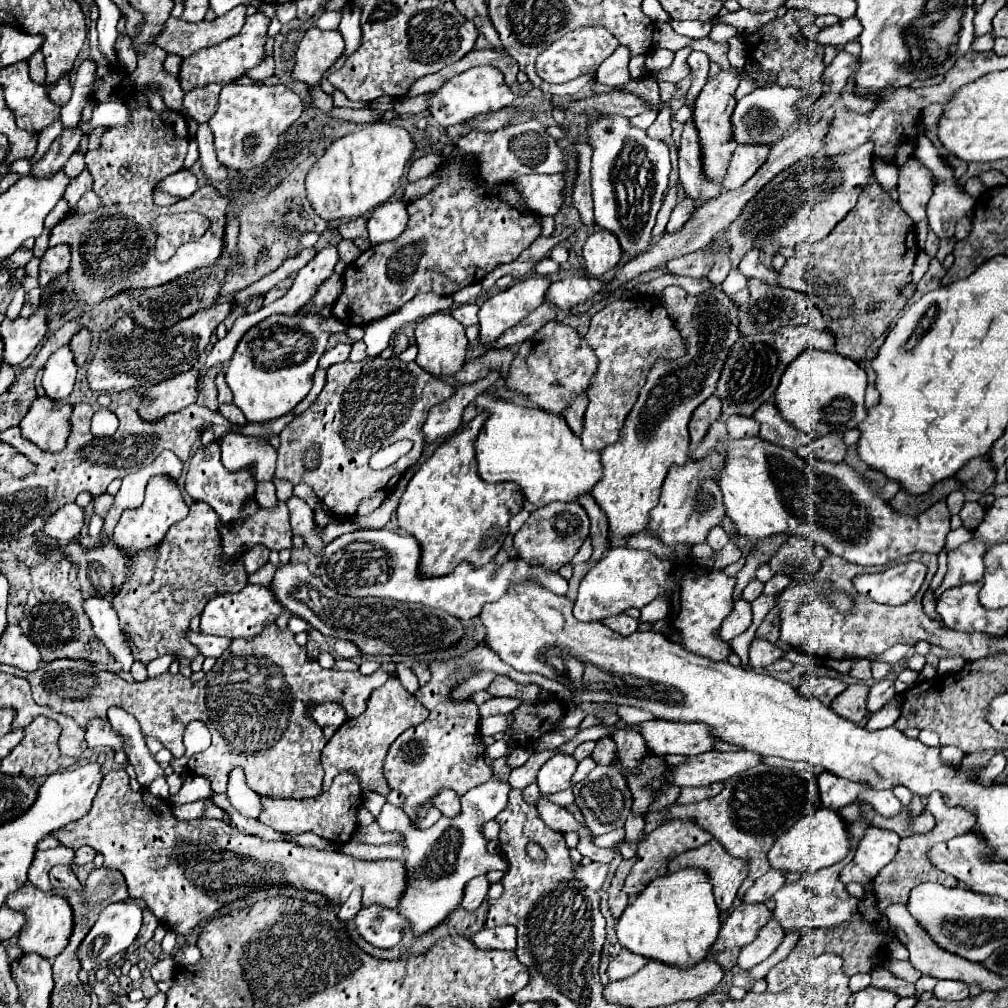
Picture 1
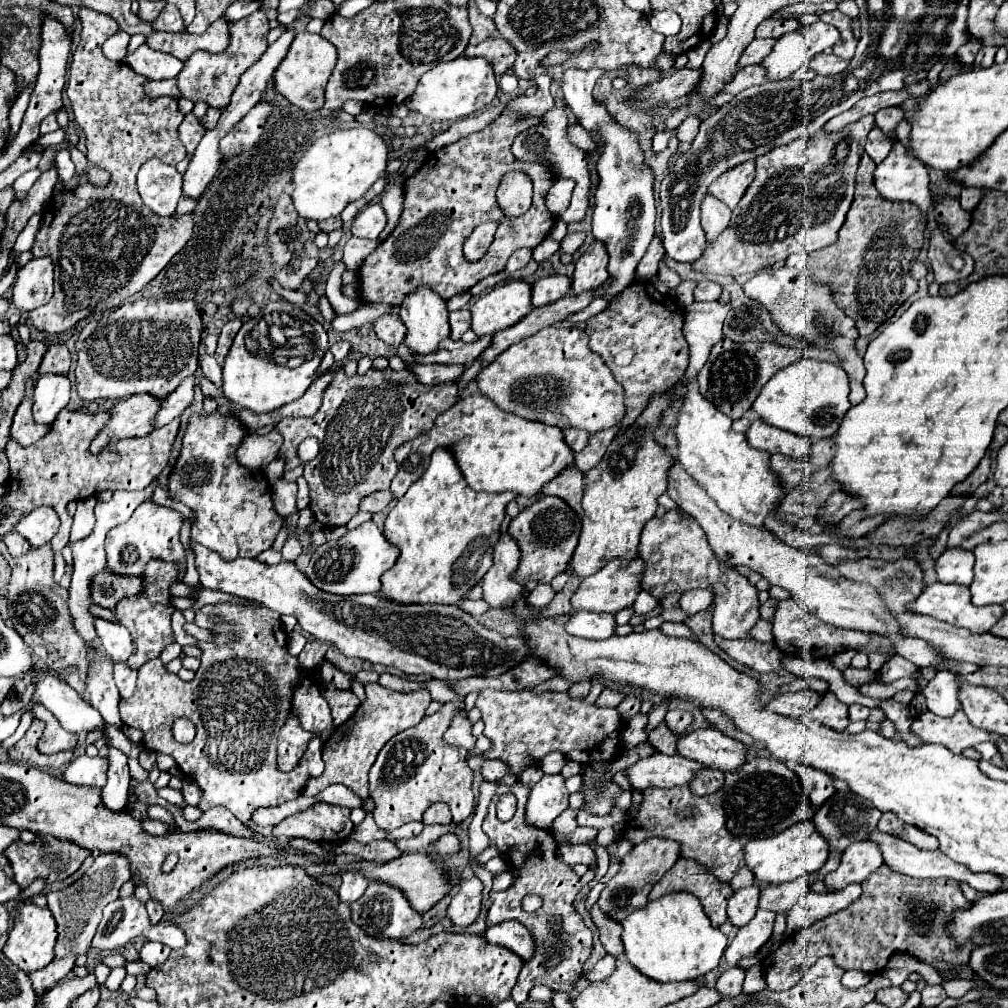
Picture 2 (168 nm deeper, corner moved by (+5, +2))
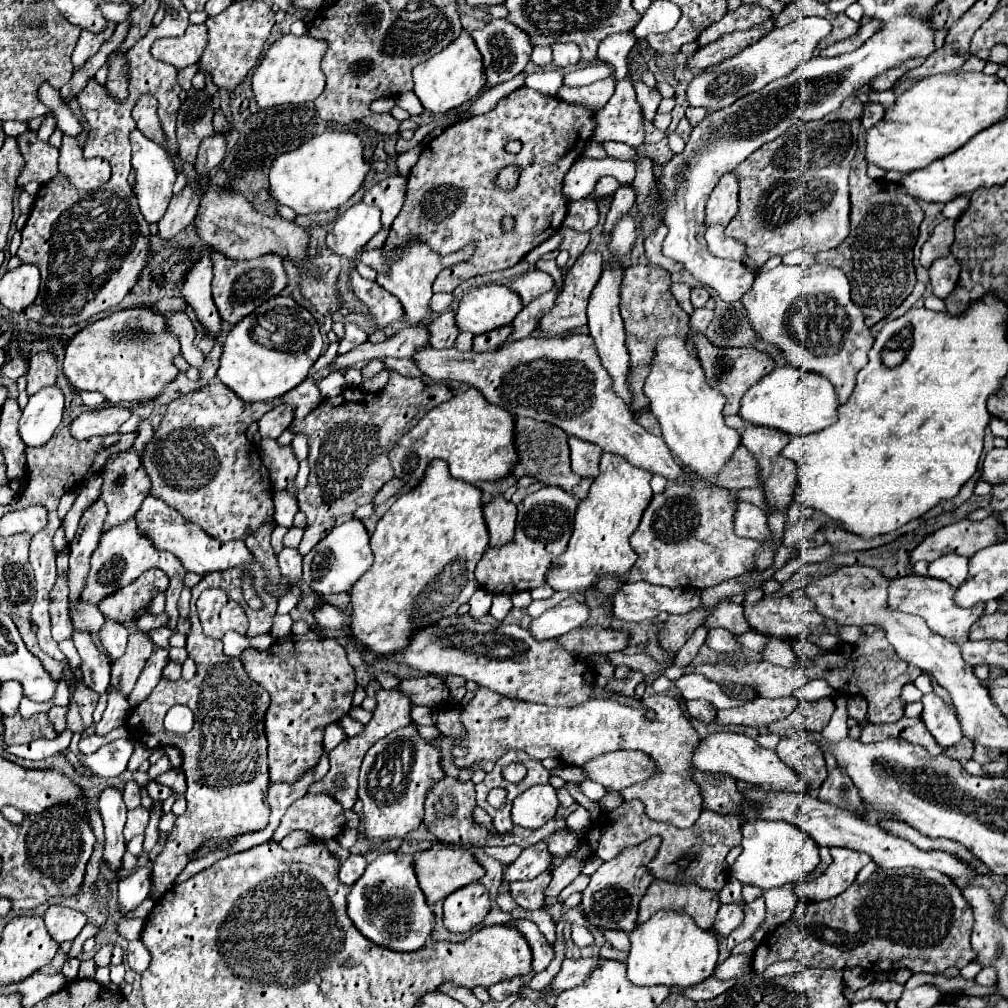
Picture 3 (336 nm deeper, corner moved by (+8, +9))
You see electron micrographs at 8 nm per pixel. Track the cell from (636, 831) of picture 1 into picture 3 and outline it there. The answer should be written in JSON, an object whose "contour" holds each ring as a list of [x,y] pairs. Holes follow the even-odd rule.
{"contour":[[[578,806],[568,818],[566,818],[566,826],[570,828],[570,830],[580,830],[580,828],[584,828],[584,826],[589,825],[591,823],[590,812],[588,808],[584,808],[584,806]]]}

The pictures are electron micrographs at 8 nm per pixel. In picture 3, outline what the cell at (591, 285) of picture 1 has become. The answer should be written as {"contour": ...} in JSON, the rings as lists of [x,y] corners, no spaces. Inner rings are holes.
{"contour":[[[530,270],[530,272],[522,274],[522,276],[518,276],[518,278],[510,284],[510,288],[512,288],[516,294],[520,294],[520,298],[522,298],[524,304],[530,304],[534,298],[550,292],[552,286],[554,286],[552,276],[546,274],[546,272],[542,272],[542,270]]]}

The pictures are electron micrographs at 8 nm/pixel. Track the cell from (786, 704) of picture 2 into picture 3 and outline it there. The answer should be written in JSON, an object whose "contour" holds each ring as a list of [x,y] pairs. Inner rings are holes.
{"contour":[[[758,696],[744,706],[730,708],[730,710],[718,710],[718,724],[746,724],[746,726],[768,726],[780,718],[786,718],[800,700],[796,696],[784,696],[784,698],[764,698]]]}

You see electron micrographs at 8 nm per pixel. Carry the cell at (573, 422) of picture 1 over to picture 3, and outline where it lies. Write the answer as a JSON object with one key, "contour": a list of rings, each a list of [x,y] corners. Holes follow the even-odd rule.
{"contour":[[[568,438],[572,452],[572,470],[580,476],[598,476],[598,462],[602,456],[600,446],[592,446],[592,442],[584,442],[580,438]]]}

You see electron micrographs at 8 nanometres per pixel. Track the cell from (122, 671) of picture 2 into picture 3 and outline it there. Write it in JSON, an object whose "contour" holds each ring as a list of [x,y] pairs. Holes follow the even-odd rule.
{"contour":[[[112,686],[112,690],[108,692],[108,708],[104,710],[104,716],[102,720],[96,724],[96,734],[104,736],[108,734],[110,730],[118,728],[118,726],[124,726],[126,720],[128,720],[128,714],[130,714],[130,704],[128,704],[128,698],[120,694],[120,686]]]}

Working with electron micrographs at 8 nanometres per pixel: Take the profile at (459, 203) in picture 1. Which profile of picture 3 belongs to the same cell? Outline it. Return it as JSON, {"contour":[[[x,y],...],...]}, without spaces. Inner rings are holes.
{"contour":[[[526,86],[502,98],[488,114],[448,126],[438,138],[424,146],[420,160],[408,176],[406,202],[382,248],[384,262],[396,262],[412,240],[426,244],[440,256],[452,254],[466,242],[476,240],[478,252],[474,258],[444,268],[434,280],[434,292],[454,292],[472,276],[518,264],[530,250],[562,228],[568,204],[562,194],[562,178],[572,162],[582,156],[592,130],[592,112]],[[508,140],[522,140],[522,150],[508,154],[504,150]],[[506,164],[518,164],[522,168],[518,188],[512,192],[494,186],[498,170]],[[506,214],[516,220],[512,234],[502,234],[498,228],[500,218]]]}

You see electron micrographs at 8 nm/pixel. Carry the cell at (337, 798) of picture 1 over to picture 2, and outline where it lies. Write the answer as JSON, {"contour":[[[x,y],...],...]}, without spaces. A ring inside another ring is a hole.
{"contour":[[[317,803],[307,811],[295,813],[283,819],[275,829],[273,837],[305,837],[311,841],[333,843],[339,839],[349,838],[354,825],[350,821],[350,809]]]}

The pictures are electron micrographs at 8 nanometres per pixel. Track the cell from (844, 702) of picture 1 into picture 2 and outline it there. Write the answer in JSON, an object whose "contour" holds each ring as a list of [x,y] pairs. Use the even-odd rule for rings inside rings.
{"contour":[[[827,691],[815,709],[811,709],[807,715],[801,715],[801,721],[819,721],[829,729],[845,731],[849,725],[847,705],[841,703],[831,691]]]}

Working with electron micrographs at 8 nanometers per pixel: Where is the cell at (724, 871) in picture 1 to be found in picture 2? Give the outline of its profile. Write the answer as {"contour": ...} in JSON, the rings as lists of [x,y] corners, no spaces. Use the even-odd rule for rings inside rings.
{"contour":[[[683,857],[669,869],[669,873],[663,875],[663,879],[651,889],[649,899],[659,899],[667,893],[687,891],[699,899],[703,905],[703,911],[711,919],[713,927],[719,927],[727,921],[727,901],[733,895],[733,889],[729,883],[715,881],[715,875],[711,875],[703,865],[695,865],[695,861],[683,861]]]}

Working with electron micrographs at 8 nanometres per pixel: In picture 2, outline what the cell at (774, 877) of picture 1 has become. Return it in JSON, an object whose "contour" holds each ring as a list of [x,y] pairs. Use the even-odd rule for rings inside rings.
{"contour":[[[751,885],[733,893],[733,897],[727,903],[727,917],[733,927],[743,927],[755,917],[757,907],[759,907],[759,887]]]}

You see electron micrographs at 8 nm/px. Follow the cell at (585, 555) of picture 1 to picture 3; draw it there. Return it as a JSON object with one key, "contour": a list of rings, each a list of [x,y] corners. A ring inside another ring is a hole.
{"contour":[[[495,594],[489,613],[497,621],[502,622],[512,608],[511,594]]]}

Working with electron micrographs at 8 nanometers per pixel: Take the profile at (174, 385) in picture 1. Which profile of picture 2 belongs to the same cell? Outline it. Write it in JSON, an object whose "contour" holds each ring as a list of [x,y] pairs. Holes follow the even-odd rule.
{"contour":[[[139,395],[129,397],[119,403],[115,403],[109,411],[109,421],[105,427],[95,435],[91,449],[93,453],[99,453],[103,447],[107,447],[111,441],[119,441],[125,437],[143,437],[153,431],[153,419],[159,411],[161,403],[155,401],[155,397]]]}

